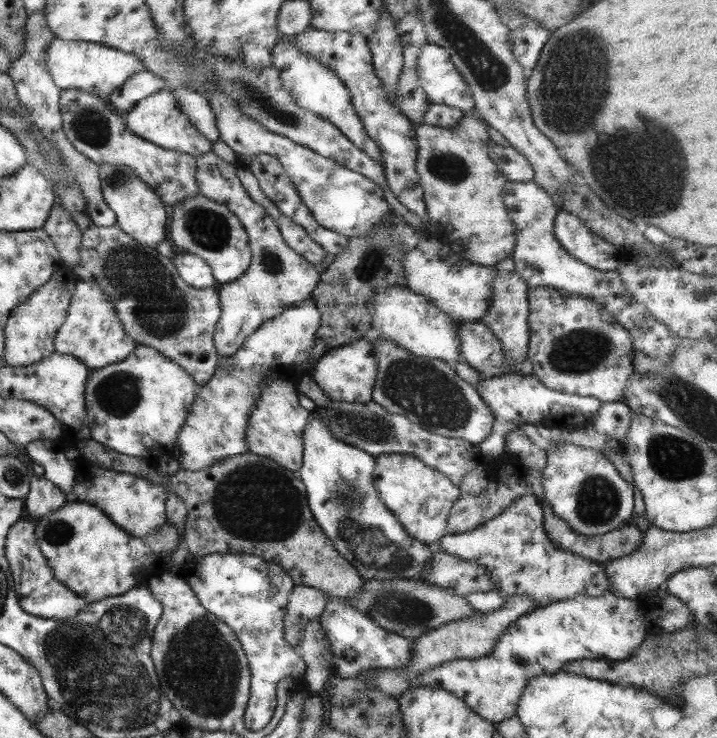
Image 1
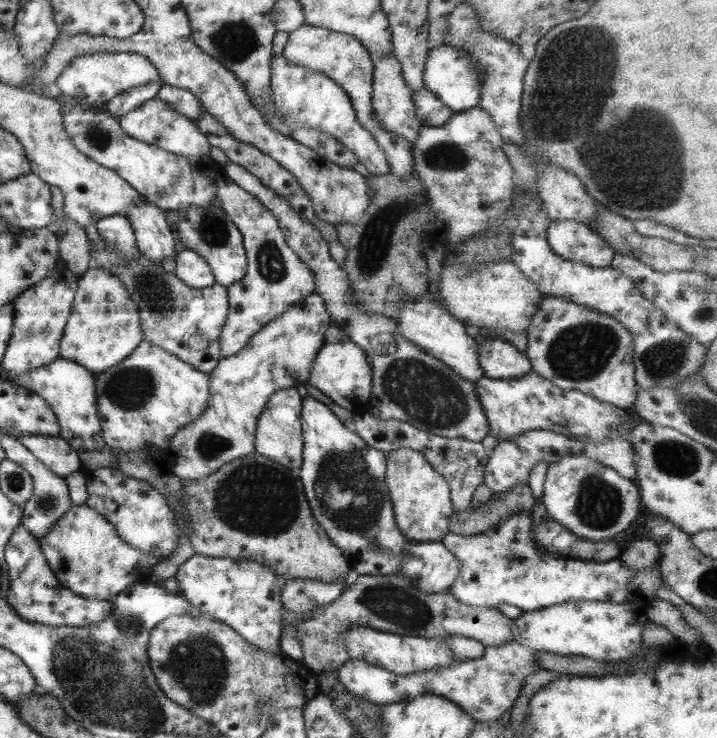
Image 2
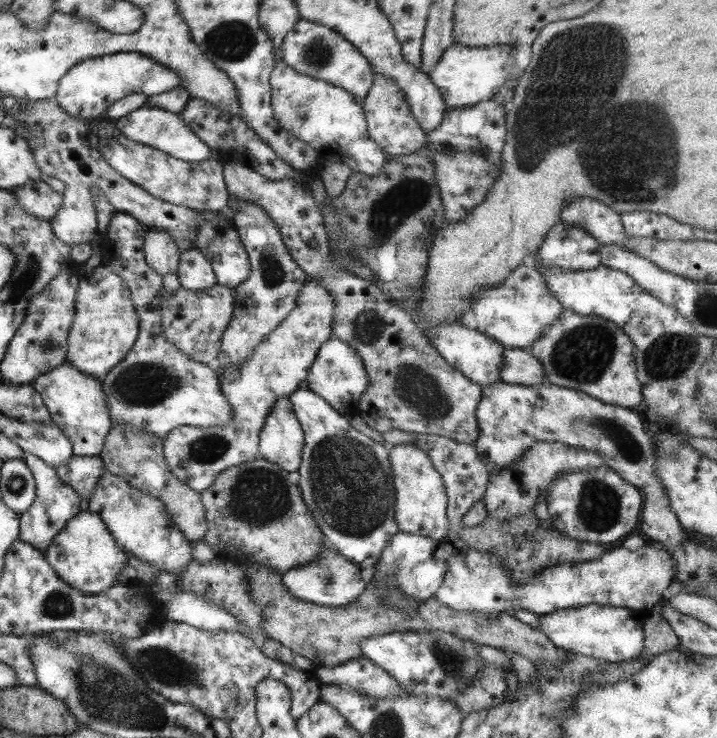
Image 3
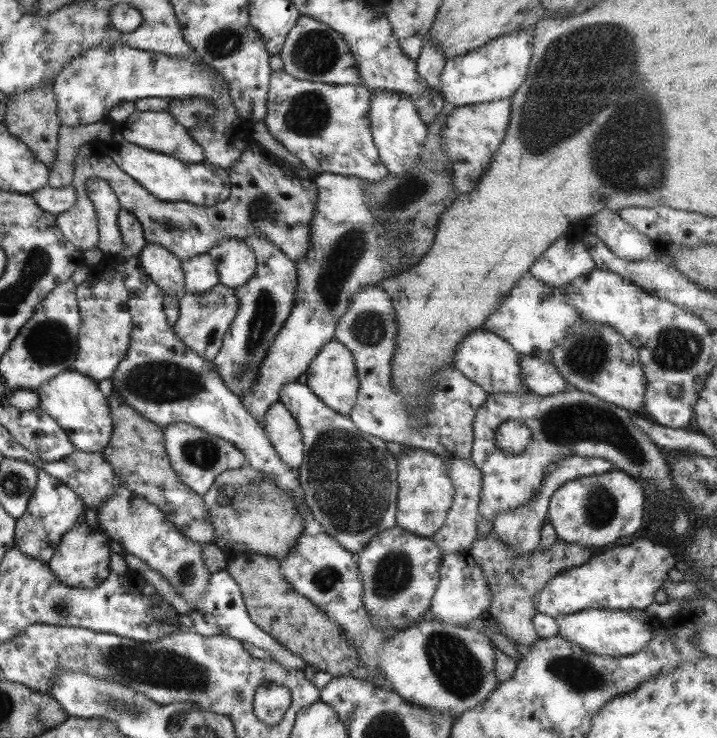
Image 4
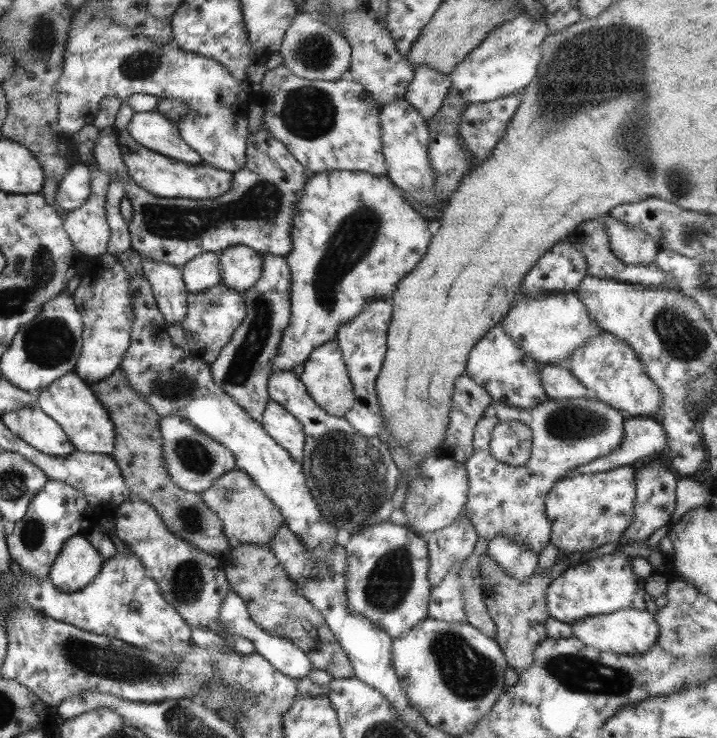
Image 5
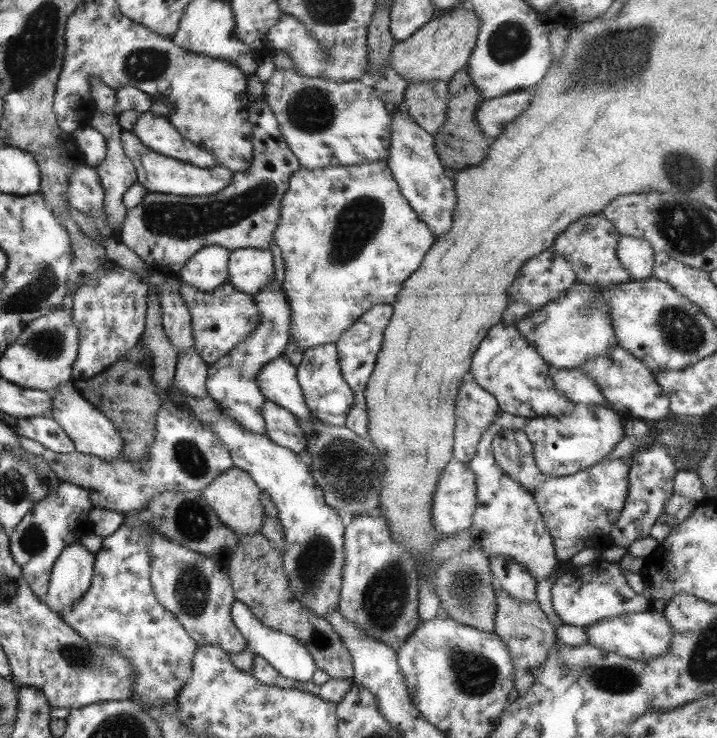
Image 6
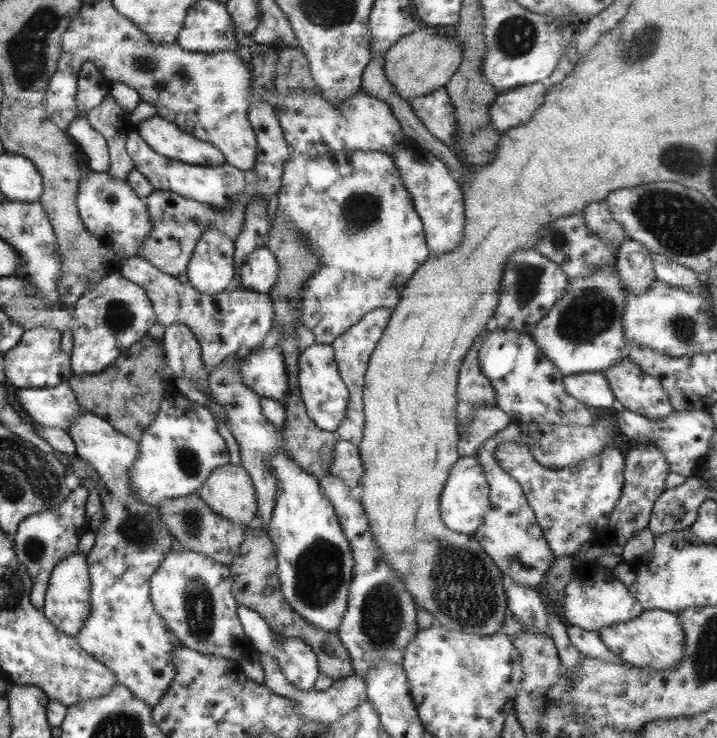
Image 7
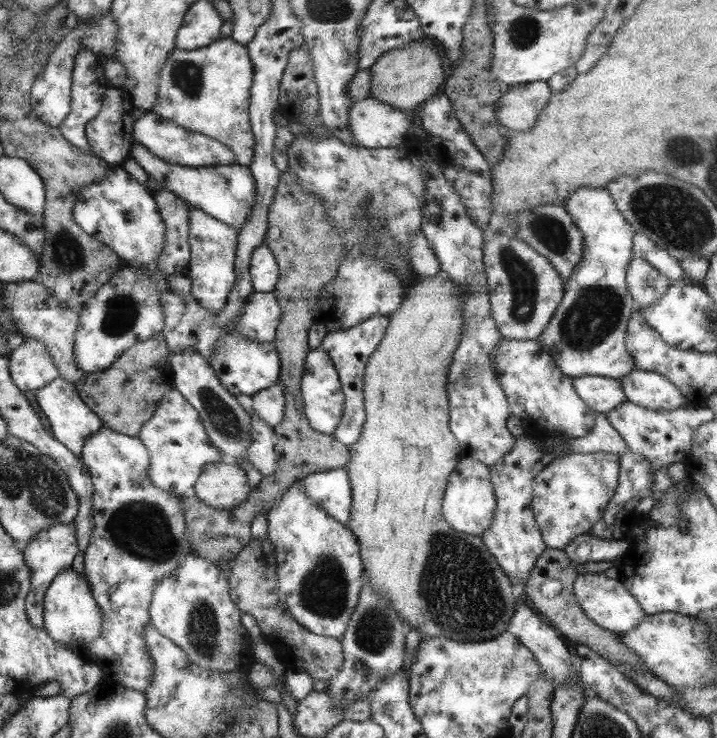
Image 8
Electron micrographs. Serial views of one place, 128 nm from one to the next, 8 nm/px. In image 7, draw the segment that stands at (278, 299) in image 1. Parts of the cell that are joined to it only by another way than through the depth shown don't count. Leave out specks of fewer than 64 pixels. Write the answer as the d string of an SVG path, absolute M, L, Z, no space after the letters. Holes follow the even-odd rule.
M273 320L271 329L267 331L267 335L261 343L253 346L251 349L242 350L236 353L233 357L228 357L224 361L216 364L214 370L209 369L207 372L207 386L209 386L209 392L215 402L225 410L227 414L228 430L231 432L235 442L238 444L238 450L240 452L239 465L247 471L247 474L252 480L252 486L256 492L256 510L261 518L261 522L267 527L269 522L269 516L271 516L271 510L275 504L275 491L278 490L275 486L275 478L273 478L273 472L269 468L269 464L266 462L266 458L269 458L270 454L279 449L281 446L281 440L277 439L277 432L269 423L260 410L260 396L257 396L249 387L241 383L241 377L237 376L237 366L239 366L239 360L245 359L250 353L258 352L262 349L269 349L271 346L277 346L277 342L281 340L281 325L277 321Z

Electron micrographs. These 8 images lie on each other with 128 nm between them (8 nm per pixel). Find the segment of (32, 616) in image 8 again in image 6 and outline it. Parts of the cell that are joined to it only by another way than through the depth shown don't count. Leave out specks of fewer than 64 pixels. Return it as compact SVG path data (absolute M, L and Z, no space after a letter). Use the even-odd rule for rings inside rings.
M59 483L59 486L51 489L43 499L33 504L8 536L11 557L19 566L22 578L27 582L31 593L39 601L43 602L46 596L50 571L61 550L91 531L88 519L91 508L86 490L71 483Z

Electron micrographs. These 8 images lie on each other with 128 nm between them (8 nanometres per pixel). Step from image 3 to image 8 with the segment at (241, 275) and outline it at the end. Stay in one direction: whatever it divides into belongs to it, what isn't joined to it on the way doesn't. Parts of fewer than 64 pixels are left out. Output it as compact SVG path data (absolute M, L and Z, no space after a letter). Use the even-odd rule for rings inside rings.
M259 245L251 252L248 272L253 291L272 292L279 276L279 268L268 247Z

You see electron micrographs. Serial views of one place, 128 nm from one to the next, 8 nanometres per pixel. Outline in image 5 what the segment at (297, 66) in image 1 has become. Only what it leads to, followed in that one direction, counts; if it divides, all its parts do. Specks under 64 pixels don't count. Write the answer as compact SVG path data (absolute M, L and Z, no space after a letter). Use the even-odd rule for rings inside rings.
M281 64L265 71L259 93L262 120L269 128L269 134L311 174L331 170L386 174L380 150L380 108L369 92L350 78L333 81L298 78Z

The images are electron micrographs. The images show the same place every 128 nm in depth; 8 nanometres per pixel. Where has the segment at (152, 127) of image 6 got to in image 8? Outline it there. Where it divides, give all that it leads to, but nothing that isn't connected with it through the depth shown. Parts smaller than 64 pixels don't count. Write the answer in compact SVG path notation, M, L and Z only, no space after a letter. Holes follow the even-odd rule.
M154 111L146 112L140 118L134 120L132 139L141 144L152 156L160 158L163 162L179 166L195 168L235 163L233 154L219 142L206 138L202 134L185 130L171 121L164 120L157 116Z

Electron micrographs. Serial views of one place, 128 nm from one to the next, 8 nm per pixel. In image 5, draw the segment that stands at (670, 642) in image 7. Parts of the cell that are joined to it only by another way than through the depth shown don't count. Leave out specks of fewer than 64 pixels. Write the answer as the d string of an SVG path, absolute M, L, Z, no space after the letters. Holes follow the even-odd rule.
M633 607L626 609L619 609L609 614L596 614L589 618L583 618L578 622L570 625L572 637L575 637L579 644L590 646L591 648L599 650L599 652L612 652L613 654L636 655L644 653L653 646L657 641L658 627L653 615L649 614L645 609L637 610Z

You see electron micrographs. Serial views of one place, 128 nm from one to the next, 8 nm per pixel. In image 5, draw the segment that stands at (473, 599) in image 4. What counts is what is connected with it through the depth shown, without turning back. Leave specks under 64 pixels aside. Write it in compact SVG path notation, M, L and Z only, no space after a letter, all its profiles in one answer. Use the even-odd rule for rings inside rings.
M460 564L451 566L429 594L427 617L444 622L463 623L466 620L462 602L462 584L458 577Z

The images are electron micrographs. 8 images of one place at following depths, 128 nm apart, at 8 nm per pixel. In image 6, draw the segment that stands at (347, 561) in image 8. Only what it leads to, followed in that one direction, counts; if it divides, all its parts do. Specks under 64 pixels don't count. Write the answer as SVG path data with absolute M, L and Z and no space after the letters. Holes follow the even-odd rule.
M171 383L167 390L162 390L162 392L159 392L159 395L162 401L175 402L184 410L187 410L192 418L196 418L200 423L209 424L216 437L228 449L232 466L249 474L258 488L269 496L269 500L271 500L277 511L281 533L283 533L283 541L285 541L285 548L283 548L280 558L290 592L298 602L311 609L318 618L326 620L326 616L333 609L337 609L337 602L339 601L342 567L344 564L343 530L345 525L337 516L335 510L325 504L323 492L321 492L321 489L319 489L319 486L317 486L316 482L311 478L311 474L309 474L307 461L304 460L303 456L294 454L291 450L271 442L266 434L260 435L243 429L239 423L235 423L225 413L225 409L221 408L221 405L217 405L217 401L213 401L209 397L209 393L205 393L205 395L197 398L191 397L187 393L179 391L175 383Z

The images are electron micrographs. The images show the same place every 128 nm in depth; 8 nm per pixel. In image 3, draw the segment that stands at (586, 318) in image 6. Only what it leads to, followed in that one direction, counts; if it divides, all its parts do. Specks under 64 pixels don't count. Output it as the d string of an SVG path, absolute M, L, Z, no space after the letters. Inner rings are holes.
M529 263L517 265L501 283L477 291L469 302L477 332L497 340L504 349L529 351L533 341L541 336L541 329L551 325L562 310L563 306L557 298L553 298L553 292L549 292L543 276Z

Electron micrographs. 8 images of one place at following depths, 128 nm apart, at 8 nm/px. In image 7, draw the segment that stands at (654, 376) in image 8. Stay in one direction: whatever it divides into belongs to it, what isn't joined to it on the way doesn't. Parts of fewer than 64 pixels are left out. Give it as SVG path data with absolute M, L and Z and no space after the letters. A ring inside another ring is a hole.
M627 355L601 373L609 382L617 408L637 412L651 420L665 418L673 411L659 380L645 374Z

